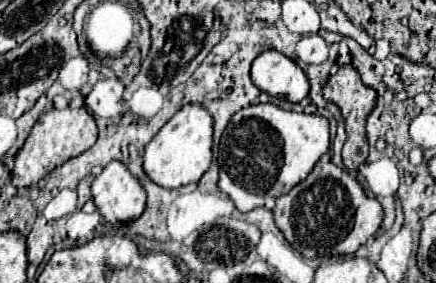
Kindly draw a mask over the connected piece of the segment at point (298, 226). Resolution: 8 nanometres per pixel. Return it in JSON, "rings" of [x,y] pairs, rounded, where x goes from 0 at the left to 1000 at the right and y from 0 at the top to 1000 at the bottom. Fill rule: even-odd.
{"rings":[[[736,565],[700,643],[686,643],[667,678],[635,700],[626,756],[654,848],[700,912],[800,905],[869,813],[878,777],[874,721],[846,700],[791,594]]]}

